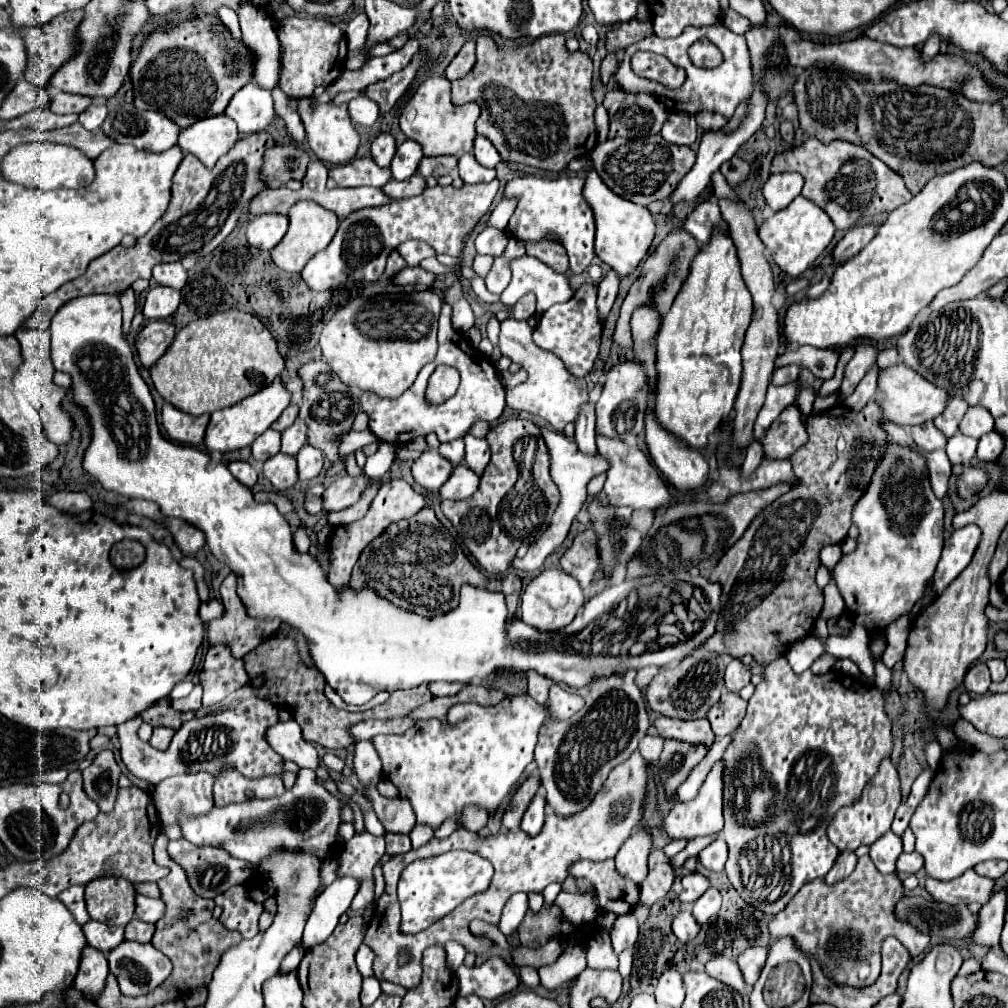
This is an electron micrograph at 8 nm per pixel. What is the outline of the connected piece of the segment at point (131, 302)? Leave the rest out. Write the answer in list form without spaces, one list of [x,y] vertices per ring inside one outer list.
[[[132,289],[122,291],[122,293],[120,293],[120,301],[122,301],[122,331],[123,335],[126,336],[128,335],[128,331],[130,331],[130,321],[132,321],[134,311],[136,311],[136,299],[134,299],[134,291],[132,291]]]

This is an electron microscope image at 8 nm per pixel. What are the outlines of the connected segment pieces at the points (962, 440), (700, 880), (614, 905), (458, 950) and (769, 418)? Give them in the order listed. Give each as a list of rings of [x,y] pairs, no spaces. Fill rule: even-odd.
[[[960,433],[950,437],[948,445],[946,445],[950,463],[952,465],[968,465],[974,459],[976,445],[978,445],[978,439],[968,439],[966,435],[960,435]]]
[[[698,871],[688,873],[688,875],[682,877],[682,891],[680,891],[678,899],[680,899],[682,903],[696,901],[708,887],[710,887],[710,881],[708,881],[702,873],[698,873]]]
[[[580,861],[572,865],[572,877],[586,877],[596,887],[598,905],[604,911],[614,911],[618,915],[630,913],[638,903],[638,885],[616,875],[614,861],[592,863]]]
[[[448,941],[444,949],[446,949],[448,967],[452,967],[452,971],[456,971],[456,967],[460,967],[464,961],[464,955],[466,955],[464,947],[460,947],[460,943],[456,943],[456,941]]]
[[[798,381],[786,383],[786,385],[770,385],[768,393],[766,393],[766,401],[758,413],[758,419],[754,423],[754,439],[762,437],[764,431],[770,427],[770,423],[776,419],[776,415],[780,415],[780,411],[788,405],[794,403],[796,399],[796,391],[798,391]]]

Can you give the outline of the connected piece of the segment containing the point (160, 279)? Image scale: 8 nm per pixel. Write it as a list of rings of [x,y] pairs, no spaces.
[[[180,261],[176,263],[160,263],[152,271],[152,279],[158,285],[172,287],[172,289],[182,289],[186,285],[186,271]]]

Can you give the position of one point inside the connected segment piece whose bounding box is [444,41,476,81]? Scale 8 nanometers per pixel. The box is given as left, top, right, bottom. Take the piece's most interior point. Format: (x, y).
(463, 62)

